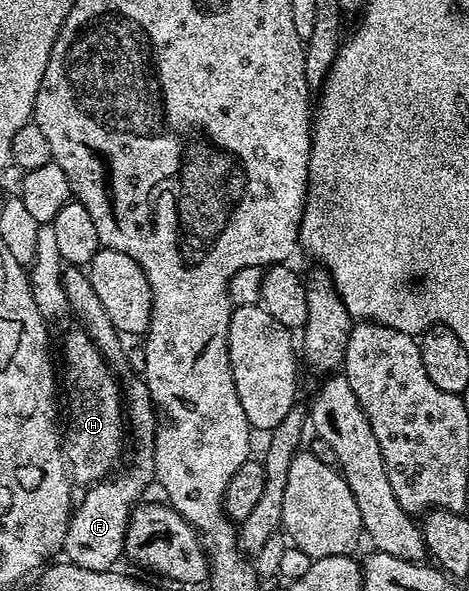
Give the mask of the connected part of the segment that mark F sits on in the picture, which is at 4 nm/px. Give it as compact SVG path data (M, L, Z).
M144 378L124 380L123 410L128 426L131 428L131 455L133 451L133 467L126 471L117 469L99 483L88 486L83 499L78 500L74 511L70 514L67 532L64 533L62 556L64 560L81 569L103 572L112 570L122 558L125 549L126 525L130 513L136 503L155 479L153 469L153 446L157 440L159 411L155 406L151 393L147 389Z

